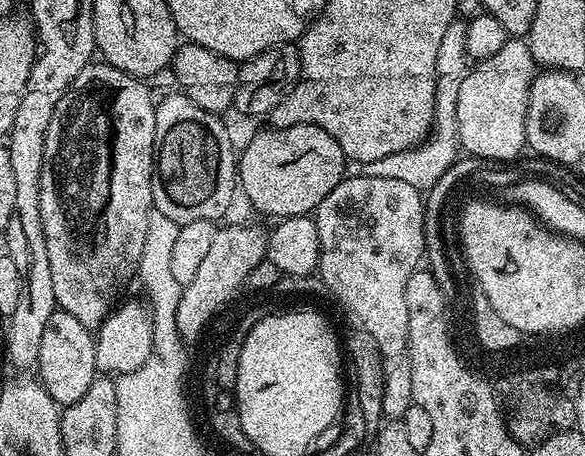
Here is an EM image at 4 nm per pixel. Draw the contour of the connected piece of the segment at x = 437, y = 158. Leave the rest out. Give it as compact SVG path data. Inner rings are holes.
M467 21L451 22L446 28L438 47L438 57L434 64L434 120L428 137L419 146L413 146L406 152L386 156L382 160L363 163L363 173L370 176L382 176L385 180L402 180L405 184L414 184L421 192L428 192L443 178L443 174L458 162L460 137L458 136L458 92L462 89L462 80L466 80L470 69L470 59L466 52Z

